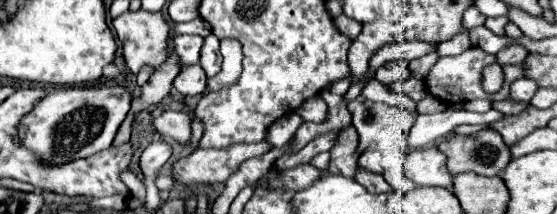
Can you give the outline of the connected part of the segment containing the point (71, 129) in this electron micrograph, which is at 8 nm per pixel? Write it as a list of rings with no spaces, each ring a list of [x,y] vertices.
[[[68,88],[48,92],[22,120],[18,136],[22,144],[34,152],[44,164],[58,166],[72,160],[90,158],[92,154],[110,148],[116,130],[130,110],[130,94],[116,88]]]

